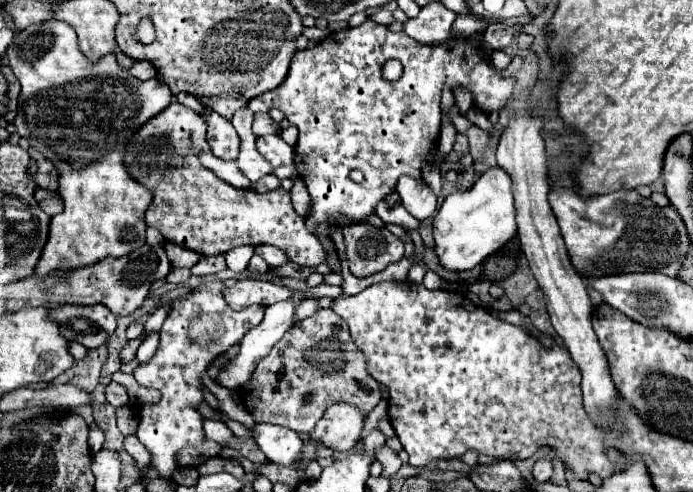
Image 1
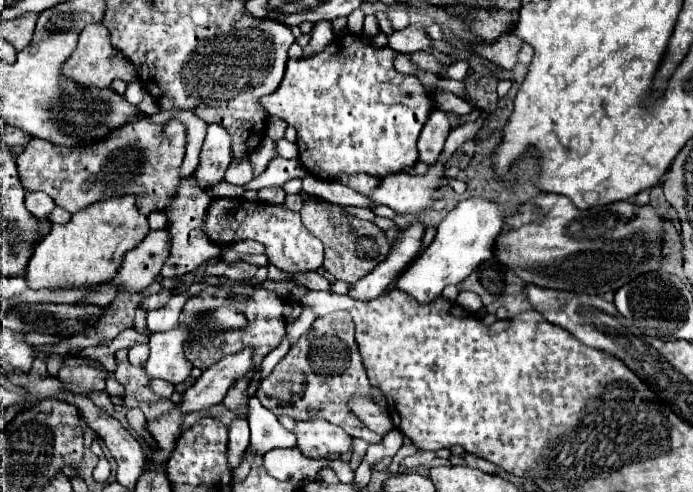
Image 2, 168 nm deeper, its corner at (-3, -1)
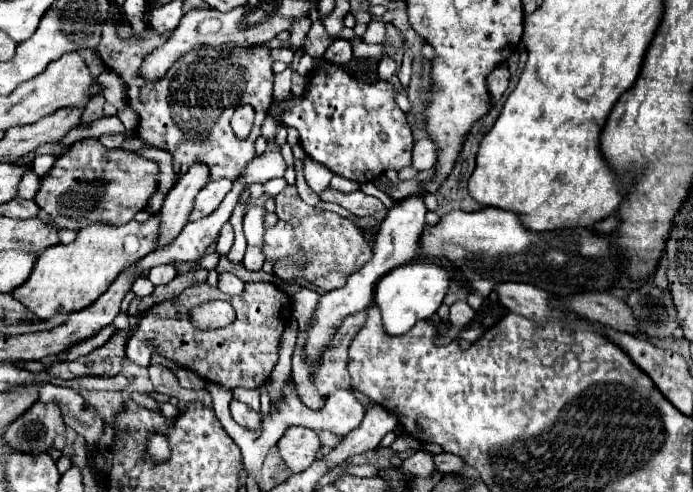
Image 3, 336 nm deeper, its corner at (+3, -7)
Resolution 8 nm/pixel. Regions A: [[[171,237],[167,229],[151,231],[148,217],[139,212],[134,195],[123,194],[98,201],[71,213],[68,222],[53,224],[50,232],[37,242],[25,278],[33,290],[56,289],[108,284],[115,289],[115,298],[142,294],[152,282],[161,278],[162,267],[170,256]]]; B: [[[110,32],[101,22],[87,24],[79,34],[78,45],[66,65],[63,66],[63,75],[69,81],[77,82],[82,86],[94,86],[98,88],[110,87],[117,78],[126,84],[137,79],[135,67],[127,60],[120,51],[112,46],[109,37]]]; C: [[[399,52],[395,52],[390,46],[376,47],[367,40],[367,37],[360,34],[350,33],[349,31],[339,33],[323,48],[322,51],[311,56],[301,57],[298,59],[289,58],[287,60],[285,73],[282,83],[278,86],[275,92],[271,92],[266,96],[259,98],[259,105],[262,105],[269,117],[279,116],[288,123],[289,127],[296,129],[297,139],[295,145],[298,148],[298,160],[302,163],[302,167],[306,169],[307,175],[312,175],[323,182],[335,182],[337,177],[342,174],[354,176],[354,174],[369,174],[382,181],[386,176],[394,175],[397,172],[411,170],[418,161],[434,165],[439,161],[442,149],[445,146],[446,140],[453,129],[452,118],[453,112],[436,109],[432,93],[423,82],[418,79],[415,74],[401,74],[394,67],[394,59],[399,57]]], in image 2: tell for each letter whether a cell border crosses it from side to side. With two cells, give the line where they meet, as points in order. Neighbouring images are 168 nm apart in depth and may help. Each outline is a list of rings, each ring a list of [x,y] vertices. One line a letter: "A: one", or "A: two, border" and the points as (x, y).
A: two, border (150, 230), (123, 256), (109, 283)
B: one
C: two, border (437, 109), (429, 115), (417, 136), (416, 149), (419, 160)

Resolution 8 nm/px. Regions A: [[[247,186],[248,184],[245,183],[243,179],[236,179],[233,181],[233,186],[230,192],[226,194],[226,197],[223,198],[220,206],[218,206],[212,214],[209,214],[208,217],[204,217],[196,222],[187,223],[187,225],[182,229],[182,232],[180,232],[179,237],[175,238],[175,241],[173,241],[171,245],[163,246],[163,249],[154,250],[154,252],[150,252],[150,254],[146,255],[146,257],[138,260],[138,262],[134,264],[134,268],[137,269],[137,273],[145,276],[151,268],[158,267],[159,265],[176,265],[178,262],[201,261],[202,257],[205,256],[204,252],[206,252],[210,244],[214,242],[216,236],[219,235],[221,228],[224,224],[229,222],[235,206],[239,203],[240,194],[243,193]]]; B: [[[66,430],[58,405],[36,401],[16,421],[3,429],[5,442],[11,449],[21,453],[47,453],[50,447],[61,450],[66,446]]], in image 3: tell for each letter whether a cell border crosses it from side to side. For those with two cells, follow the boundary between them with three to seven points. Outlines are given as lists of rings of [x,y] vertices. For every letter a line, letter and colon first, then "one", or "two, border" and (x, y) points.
A: one
B: one

